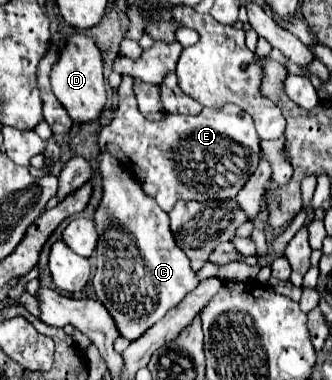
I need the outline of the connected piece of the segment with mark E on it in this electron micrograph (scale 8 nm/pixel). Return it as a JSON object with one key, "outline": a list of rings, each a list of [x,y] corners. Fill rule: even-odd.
{"outline":[[[122,77],[122,85],[118,89],[118,109],[116,117],[108,127],[104,127],[98,135],[98,145],[102,153],[110,153],[116,157],[128,171],[132,171],[134,179],[142,185],[144,193],[152,197],[164,211],[170,211],[176,201],[216,201],[216,199],[232,199],[246,185],[248,177],[258,167],[260,159],[260,139],[254,133],[254,121],[250,115],[242,113],[236,105],[226,105],[226,109],[202,109],[200,115],[166,115],[162,121],[152,123],[138,113],[134,95],[132,95],[132,77]],[[232,145],[240,145],[240,151],[234,151]]]}

